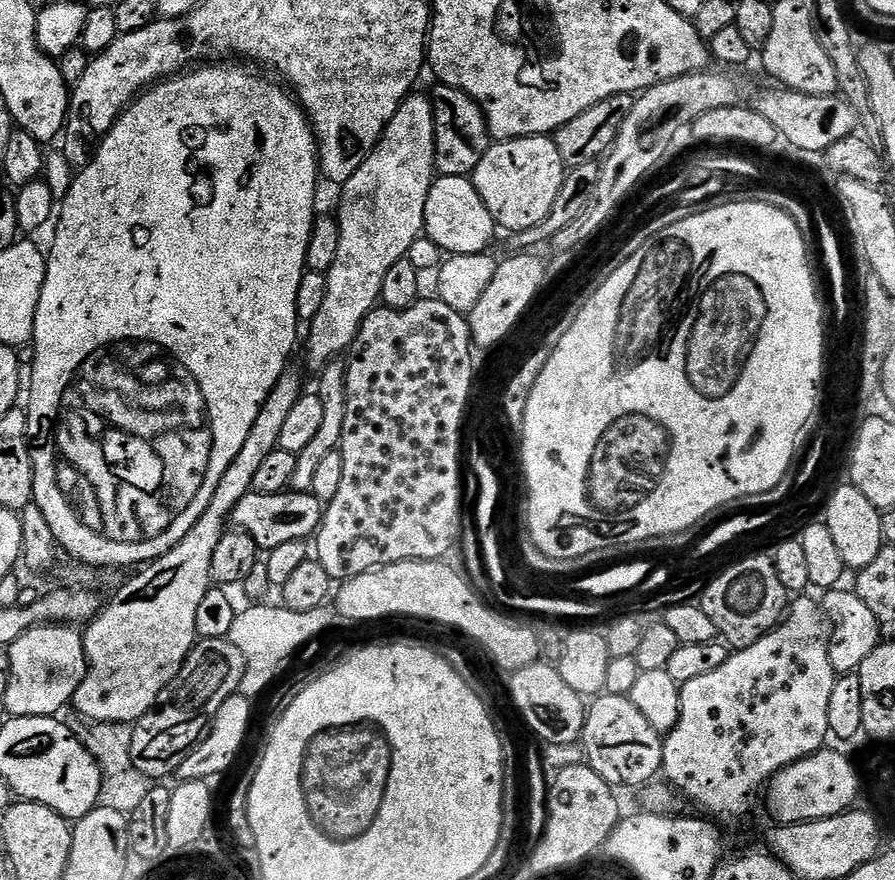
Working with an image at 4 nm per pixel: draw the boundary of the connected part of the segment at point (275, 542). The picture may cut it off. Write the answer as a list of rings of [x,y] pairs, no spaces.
[[[285,490],[273,496],[250,491],[234,506],[230,520],[239,531],[253,540],[257,549],[269,552],[282,546],[282,542],[307,541],[320,527],[321,515],[322,502],[311,491]]]

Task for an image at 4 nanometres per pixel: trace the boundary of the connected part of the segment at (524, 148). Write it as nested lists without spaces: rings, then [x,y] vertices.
[[[551,135],[523,136],[493,143],[470,179],[497,225],[515,234],[538,226],[538,222],[550,214],[565,175],[562,154],[558,154],[558,146]]]

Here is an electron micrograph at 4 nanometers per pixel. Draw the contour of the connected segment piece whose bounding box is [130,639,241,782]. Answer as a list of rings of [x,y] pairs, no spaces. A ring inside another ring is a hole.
[[[227,639],[201,640],[192,645],[192,651],[185,658],[183,666],[172,681],[164,687],[164,694],[156,699],[156,707],[151,708],[141,720],[136,721],[132,729],[130,758],[133,769],[144,776],[153,776],[160,782],[163,776],[171,777],[178,766],[187,758],[188,753],[204,739],[213,716],[218,714],[222,705],[238,692],[240,686],[241,658]]]

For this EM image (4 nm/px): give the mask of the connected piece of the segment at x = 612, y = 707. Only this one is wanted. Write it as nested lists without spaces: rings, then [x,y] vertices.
[[[601,694],[587,705],[582,737],[583,759],[592,767],[594,774],[612,785],[613,789],[640,788],[651,782],[661,771],[661,733],[646,722],[642,710],[634,706],[627,696]]]

